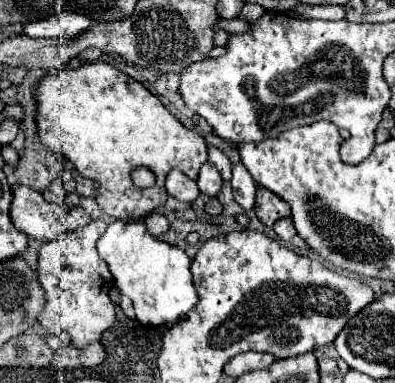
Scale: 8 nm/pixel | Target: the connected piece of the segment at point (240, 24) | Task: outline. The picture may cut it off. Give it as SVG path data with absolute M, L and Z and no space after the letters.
M235 18L235 20L219 20L215 24L215 32L217 30L229 30L229 34L241 34L241 32L249 30L249 24L245 20L239 20L239 18Z

